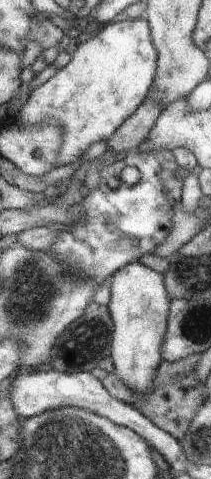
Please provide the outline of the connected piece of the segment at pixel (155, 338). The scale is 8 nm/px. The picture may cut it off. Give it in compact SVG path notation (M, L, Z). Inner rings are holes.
M135 262L116 272L107 285L112 294L107 307L114 324L110 354L113 373L129 390L145 396L154 389L163 363L163 345L170 319L171 298L164 275Z

